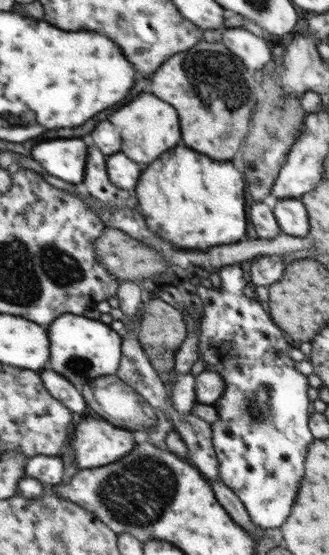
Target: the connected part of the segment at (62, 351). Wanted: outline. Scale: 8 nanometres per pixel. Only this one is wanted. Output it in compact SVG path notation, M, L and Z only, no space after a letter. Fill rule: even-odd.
M66 313L56 317L52 326L46 326L46 332L50 338L50 360L46 363L45 369L63 375L77 389L82 390L87 380L118 373L122 365L120 342L123 342L123 338L120 338L109 324L97 319L90 320L84 315L74 316Z

